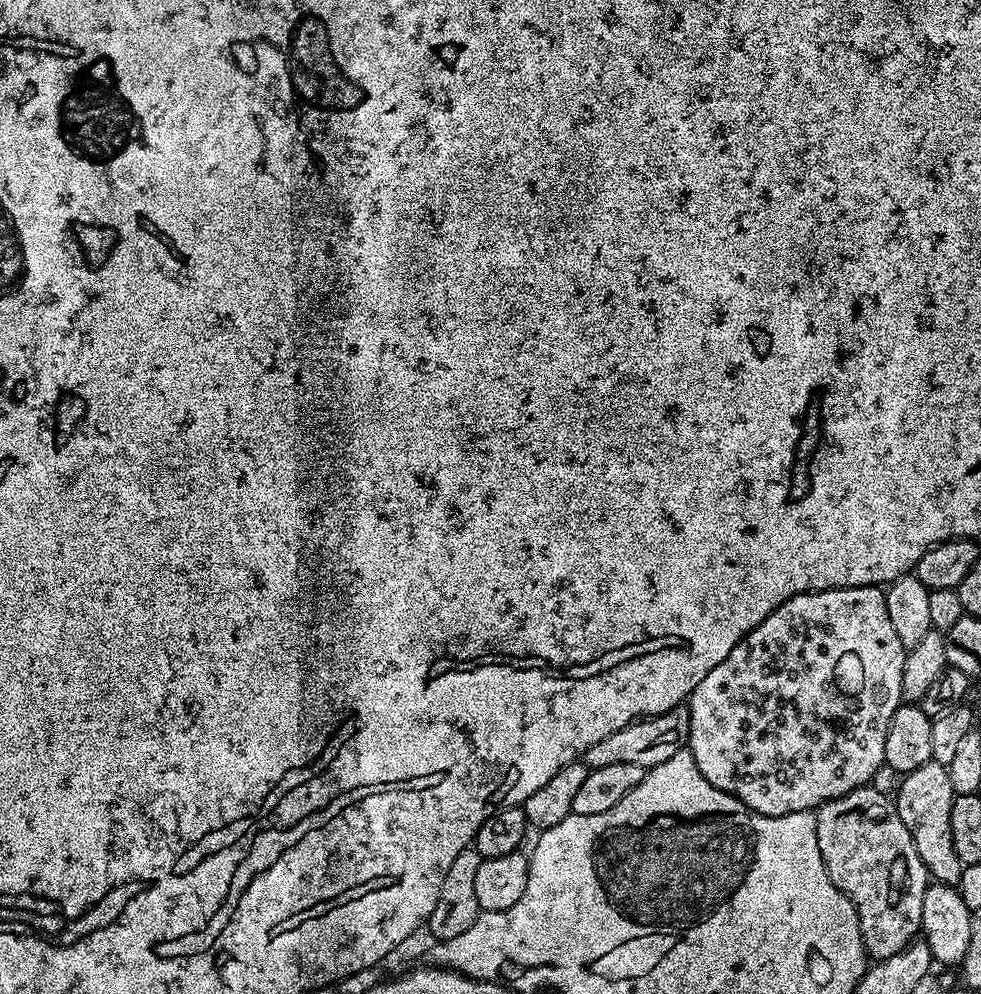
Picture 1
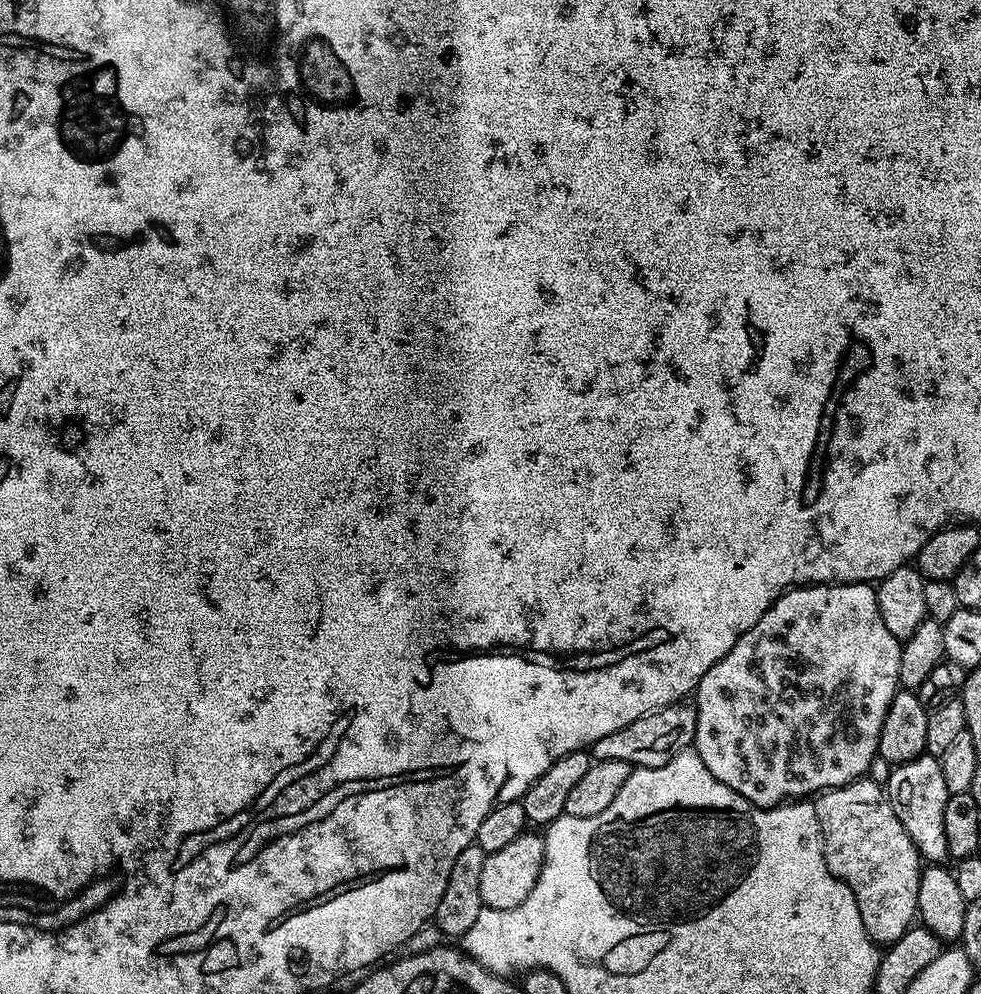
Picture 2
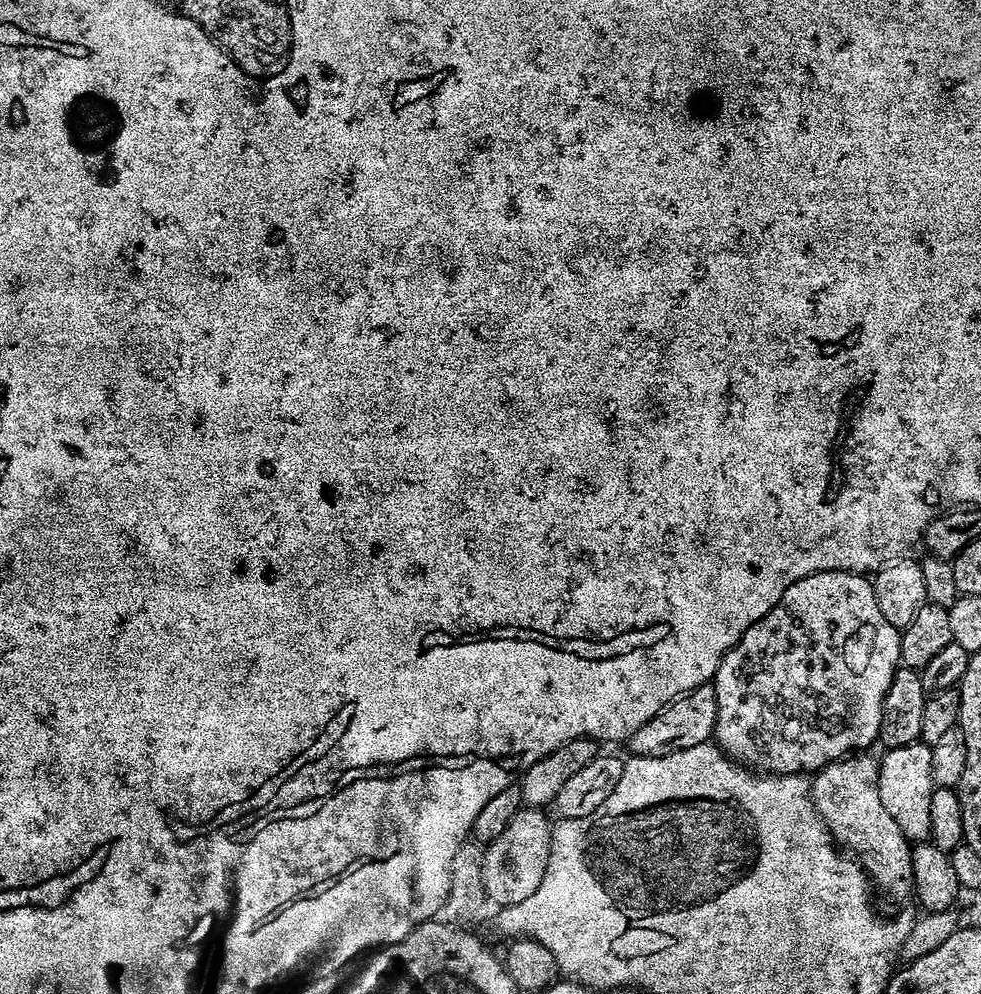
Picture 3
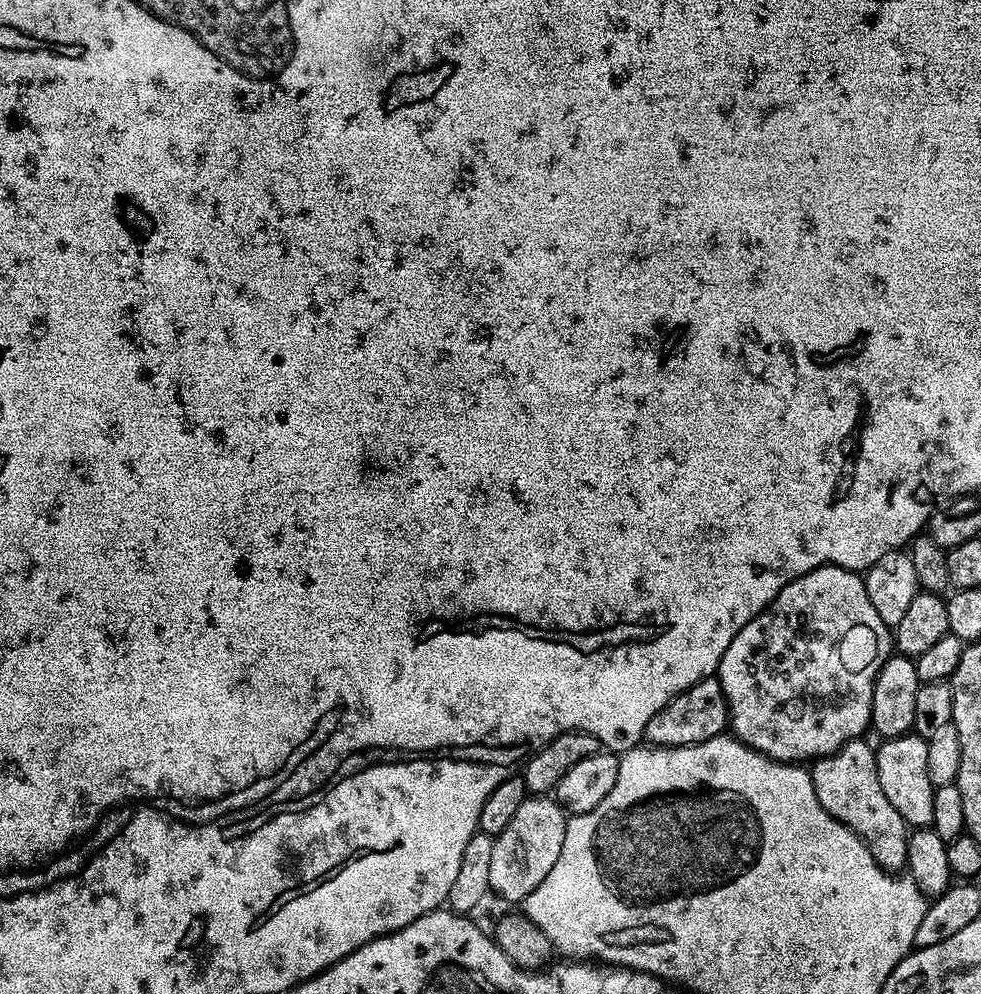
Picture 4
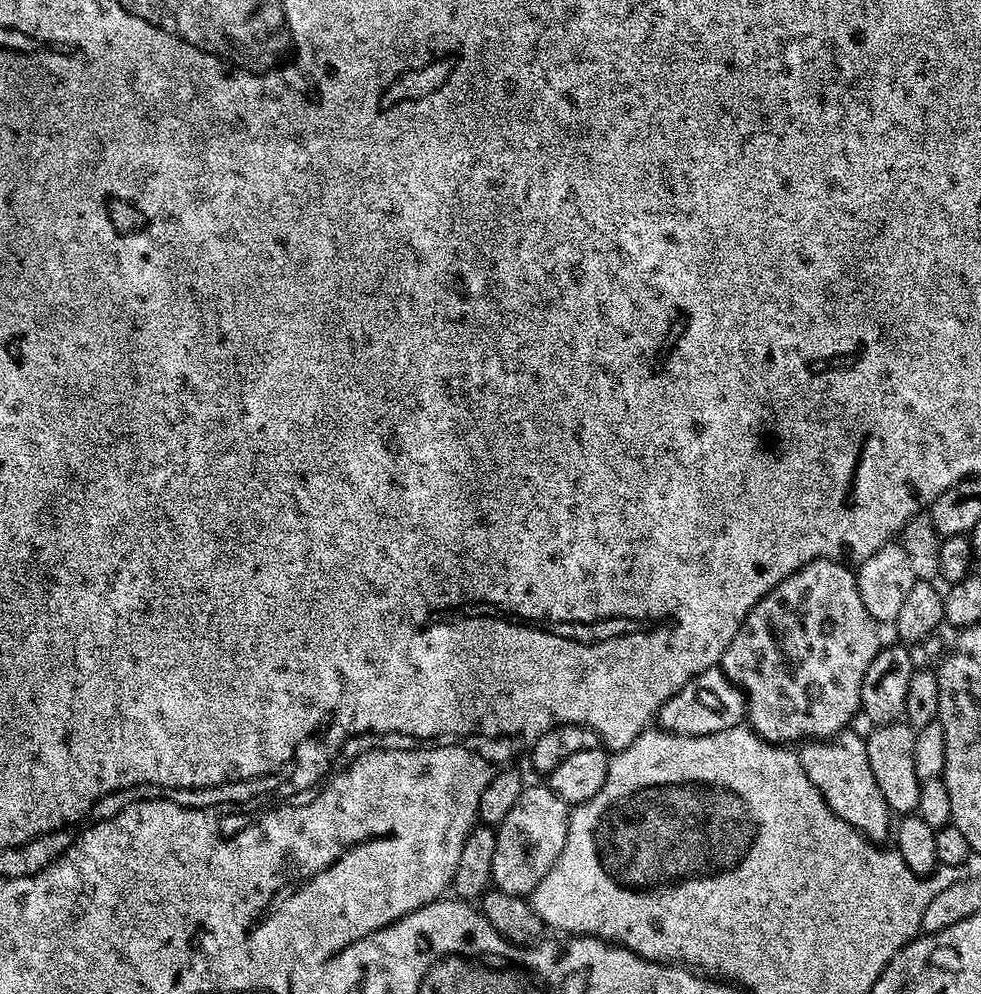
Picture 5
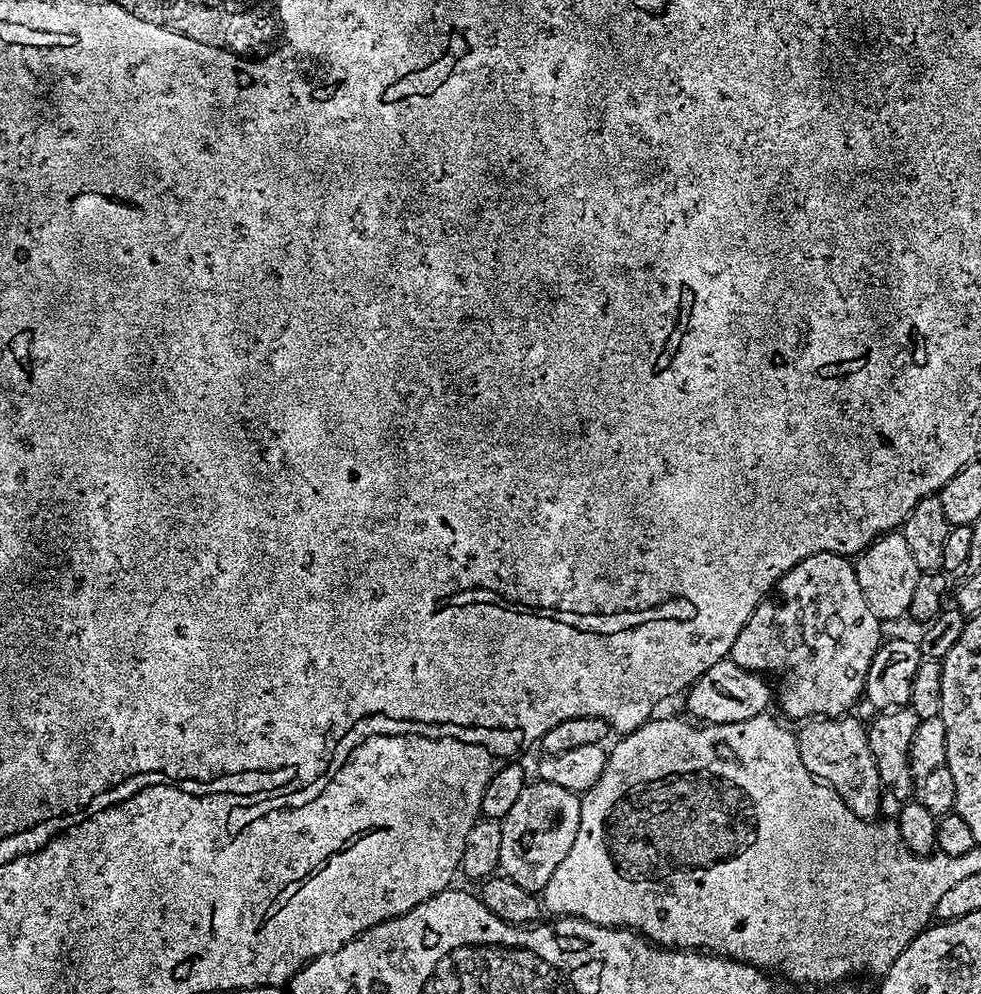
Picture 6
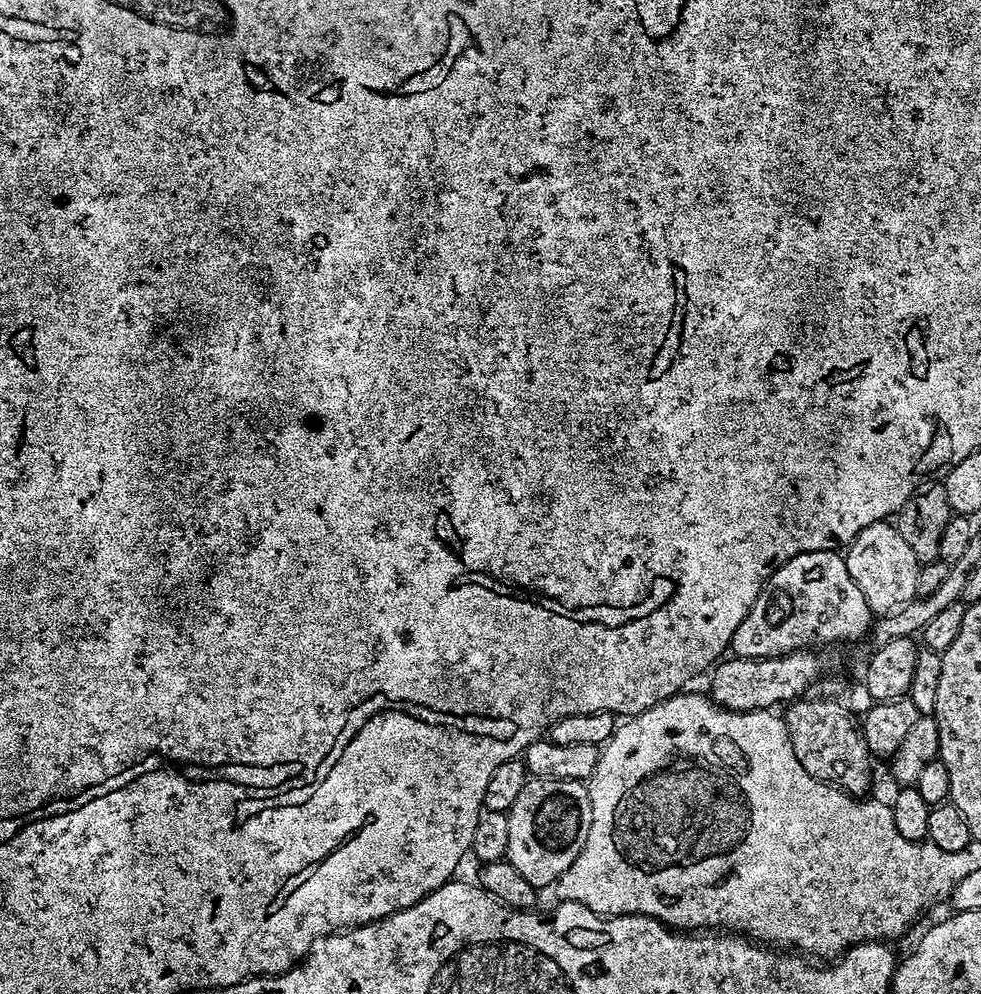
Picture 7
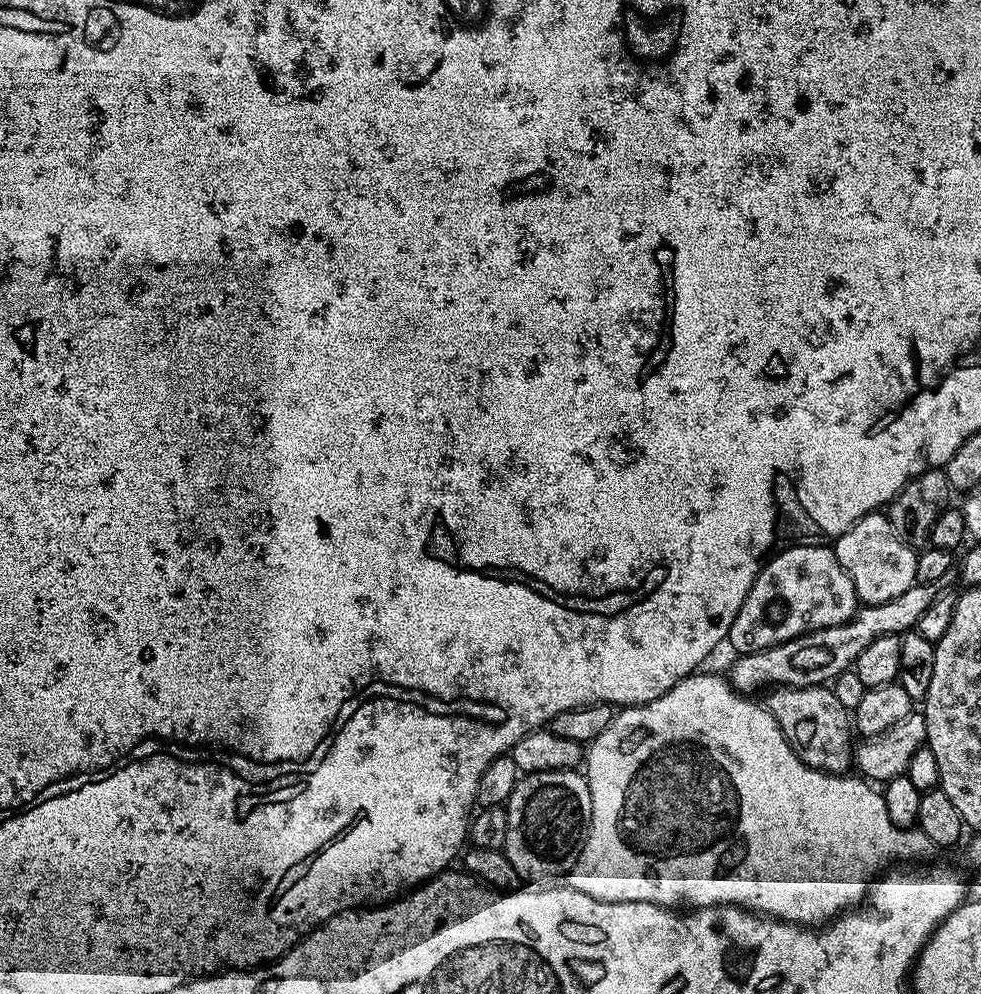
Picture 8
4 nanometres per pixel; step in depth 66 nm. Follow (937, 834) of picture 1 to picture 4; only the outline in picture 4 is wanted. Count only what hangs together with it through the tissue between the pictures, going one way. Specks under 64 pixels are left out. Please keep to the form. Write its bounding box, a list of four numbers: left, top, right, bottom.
[875,732,935,827]

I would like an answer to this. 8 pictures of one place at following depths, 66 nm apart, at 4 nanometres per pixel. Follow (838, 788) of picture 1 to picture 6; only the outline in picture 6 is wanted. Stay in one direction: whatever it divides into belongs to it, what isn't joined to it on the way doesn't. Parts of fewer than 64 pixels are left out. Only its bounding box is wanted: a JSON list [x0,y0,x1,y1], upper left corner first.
[730,552,882,722]

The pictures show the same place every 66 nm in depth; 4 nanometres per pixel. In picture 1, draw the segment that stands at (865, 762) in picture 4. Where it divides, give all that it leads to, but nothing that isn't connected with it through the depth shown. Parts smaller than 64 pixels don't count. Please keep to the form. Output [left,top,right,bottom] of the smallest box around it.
[814,786,930,961]

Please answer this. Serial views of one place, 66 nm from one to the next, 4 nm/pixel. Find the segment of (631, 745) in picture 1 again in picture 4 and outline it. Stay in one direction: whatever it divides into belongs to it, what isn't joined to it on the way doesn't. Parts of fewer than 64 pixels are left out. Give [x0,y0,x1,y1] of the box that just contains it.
[643,675,728,748]

